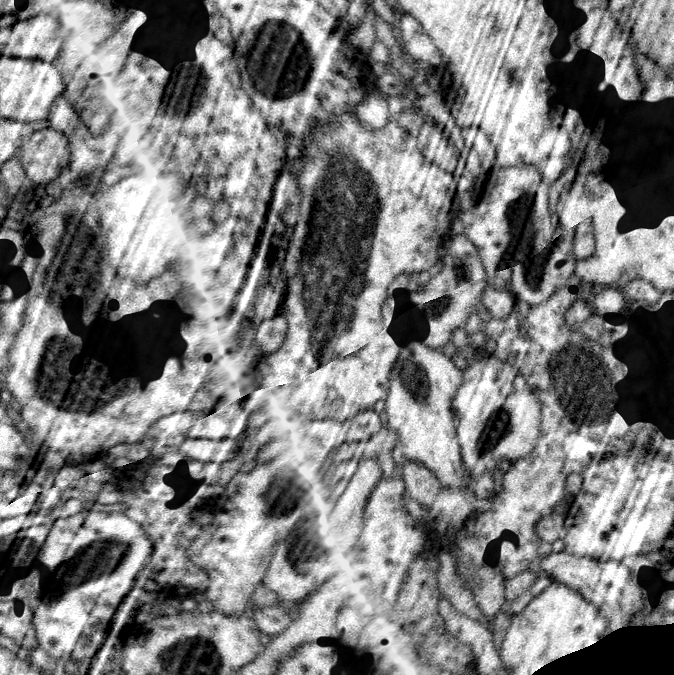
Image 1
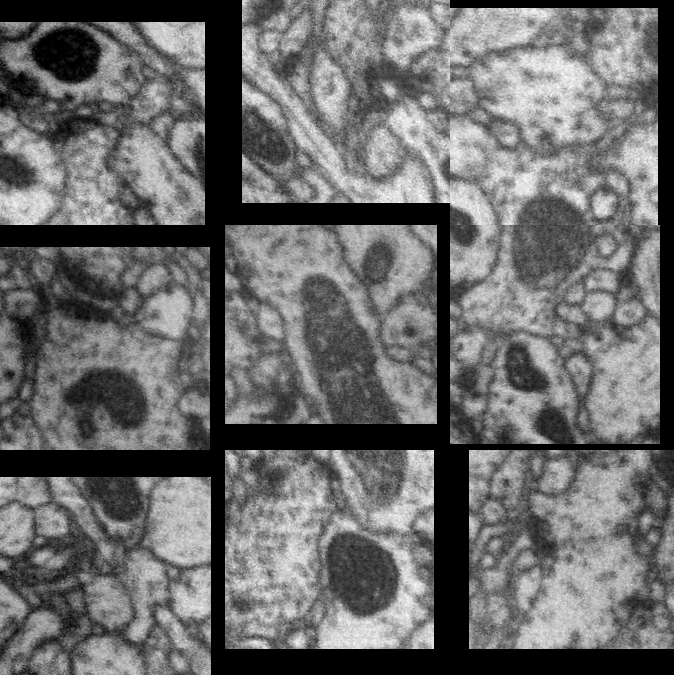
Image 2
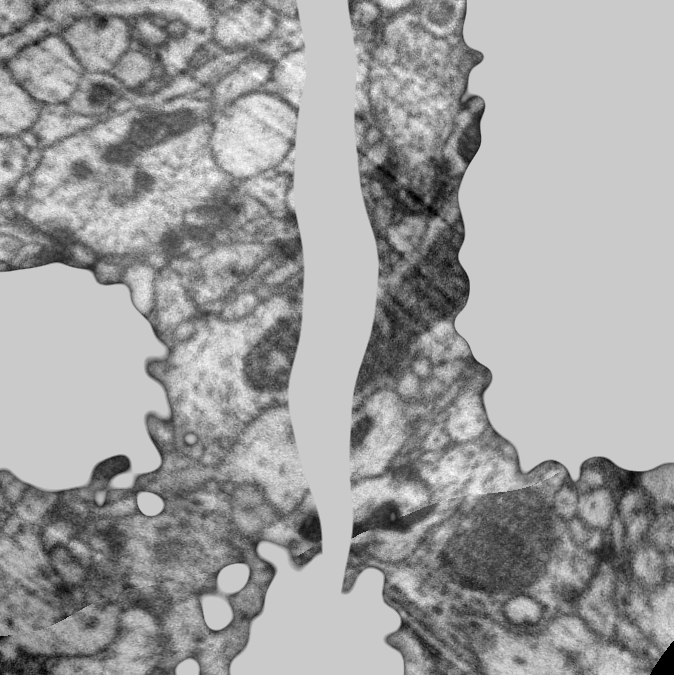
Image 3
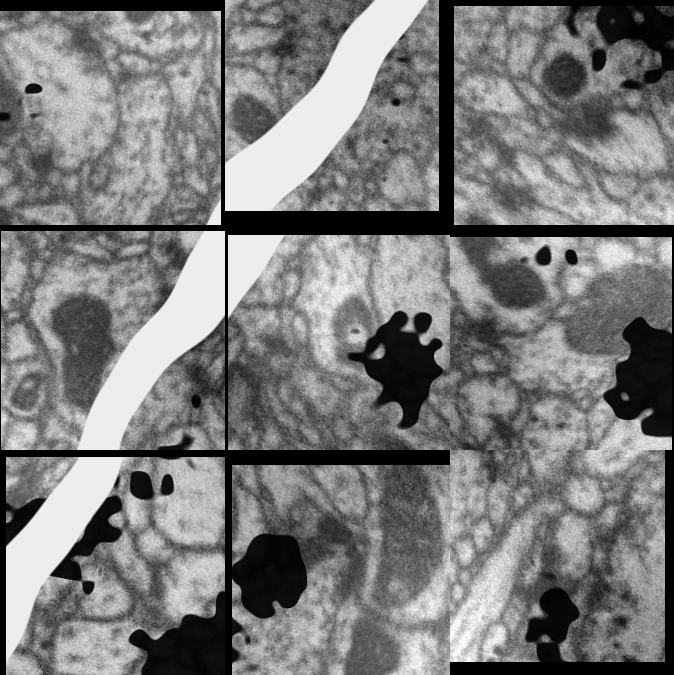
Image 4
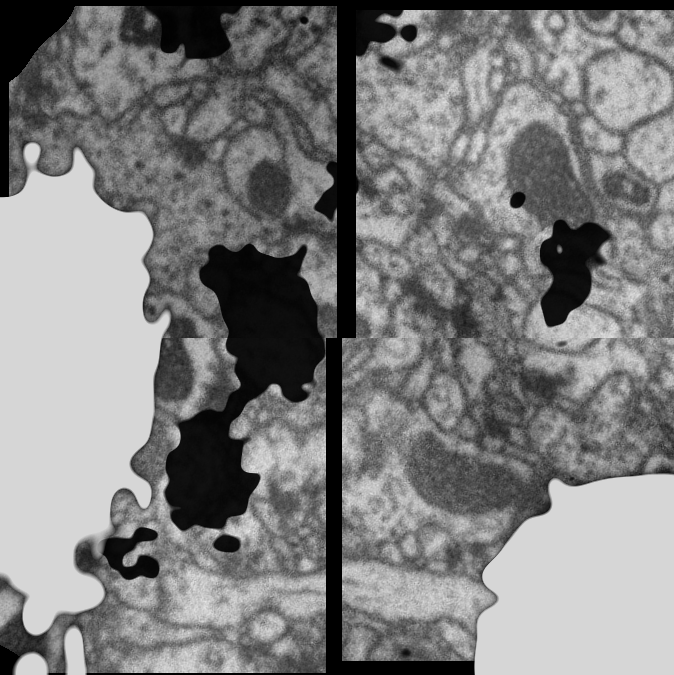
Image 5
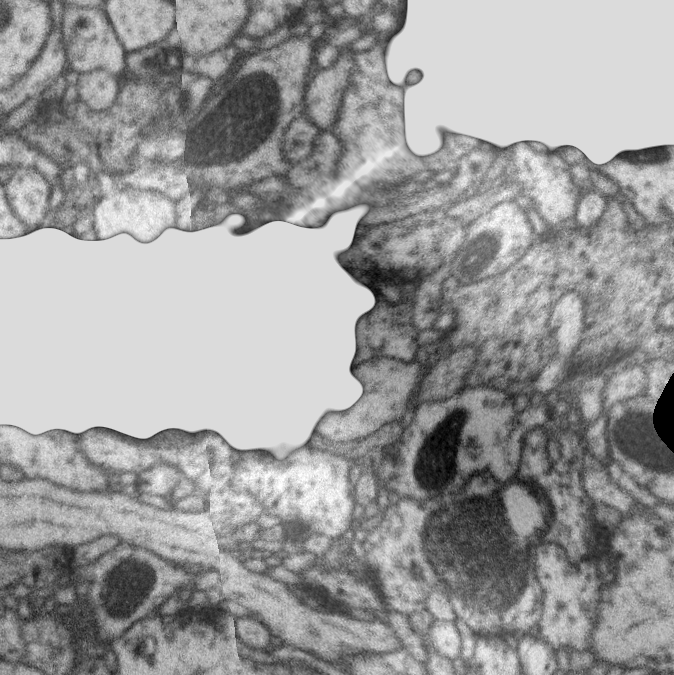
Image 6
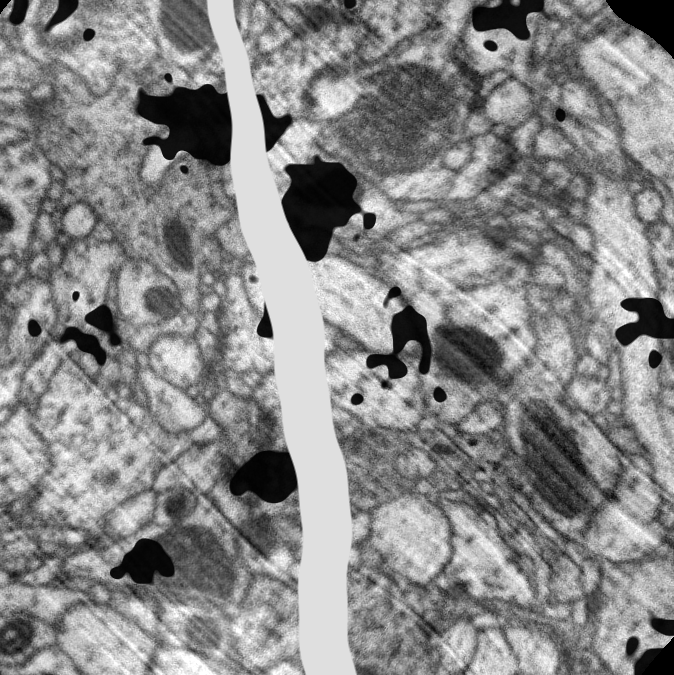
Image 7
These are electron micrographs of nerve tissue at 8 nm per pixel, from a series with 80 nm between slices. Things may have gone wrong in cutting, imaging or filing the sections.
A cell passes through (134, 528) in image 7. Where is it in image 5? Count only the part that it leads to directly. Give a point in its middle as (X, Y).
(482, 105)

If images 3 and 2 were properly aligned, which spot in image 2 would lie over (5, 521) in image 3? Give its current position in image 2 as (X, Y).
(159, 71)

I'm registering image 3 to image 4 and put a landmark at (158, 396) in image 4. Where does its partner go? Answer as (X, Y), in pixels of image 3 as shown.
(184, 168)

